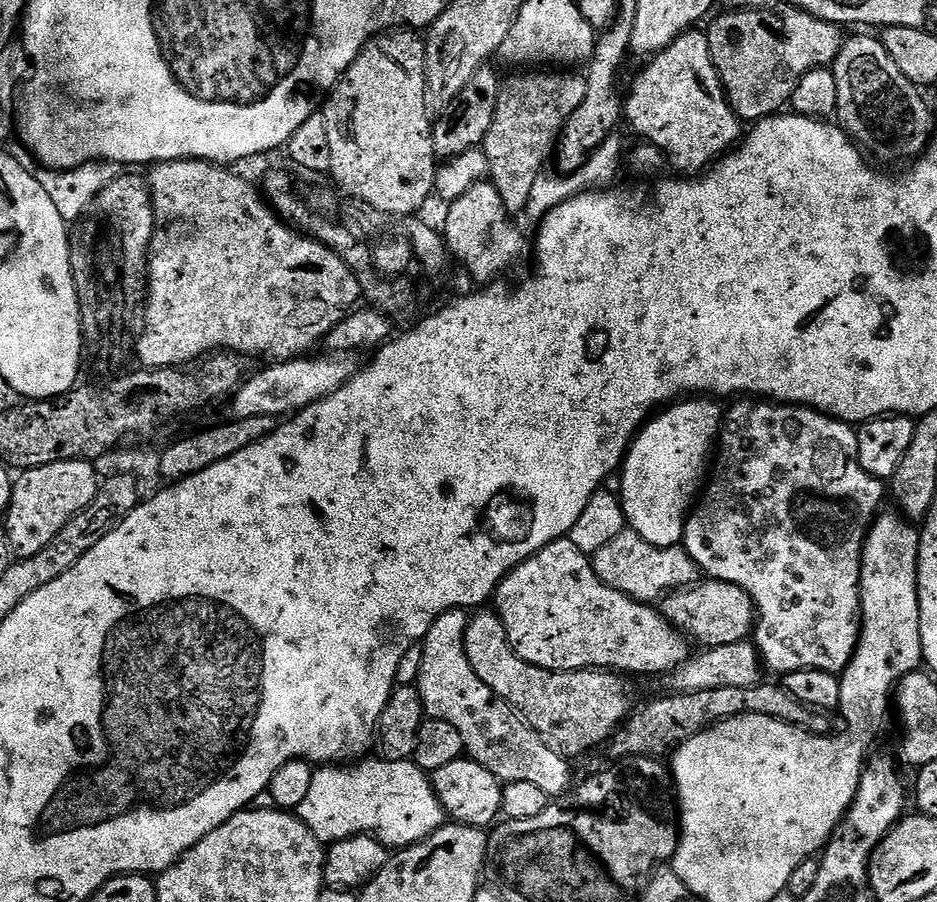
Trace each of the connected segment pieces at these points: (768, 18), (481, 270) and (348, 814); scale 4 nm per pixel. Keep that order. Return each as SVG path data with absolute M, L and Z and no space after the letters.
M798 8L728 12L706 28L710 58L720 75L728 105L744 122L775 116L791 101L798 82L813 68L826 68L836 60L841 29Z
M485 182L478 186L471 187L462 198L451 201L447 205L448 213L444 216L444 228L442 235L448 251L453 257L456 256L464 263L464 268L477 280L477 285L487 286L499 281L503 272L508 272L524 256L524 236L512 225L513 217L506 210L502 202L502 194L491 182Z
M383 758L368 759L347 766L320 766L313 771L310 792L294 812L312 831L314 838L318 838L325 846L331 846L351 836L375 836L389 849L399 850L422 842L444 827L444 807L438 802L429 773L425 769L408 758L402 758L398 762L386 762Z

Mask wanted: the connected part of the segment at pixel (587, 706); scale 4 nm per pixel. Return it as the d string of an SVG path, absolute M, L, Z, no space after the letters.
M480 610L466 626L466 656L474 674L511 704L559 756L584 756L599 744L607 745L633 711L628 692L619 675L611 670L551 672L527 664L510 646L500 617L492 610Z

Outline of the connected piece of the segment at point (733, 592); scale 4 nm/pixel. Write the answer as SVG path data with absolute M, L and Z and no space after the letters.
M711 578L703 582L697 582L691 588L679 588L677 592L670 592L662 601L664 617L668 619L677 632L683 634L689 641L704 644L705 649L717 648L718 646L730 646L730 642L742 642L753 635L756 622L756 605L752 603L750 594L742 590L742 586L722 582Z

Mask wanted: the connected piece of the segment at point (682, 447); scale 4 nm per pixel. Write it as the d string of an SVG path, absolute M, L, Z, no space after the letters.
M684 398L665 407L659 414L653 415L636 433L636 439L632 441L632 447L624 458L622 471L618 476L619 502L624 508L627 527L642 538L646 538L650 546L674 548L683 541L684 527L705 487L706 477L710 472L710 461L720 439L722 408L716 404L719 403L712 398Z

